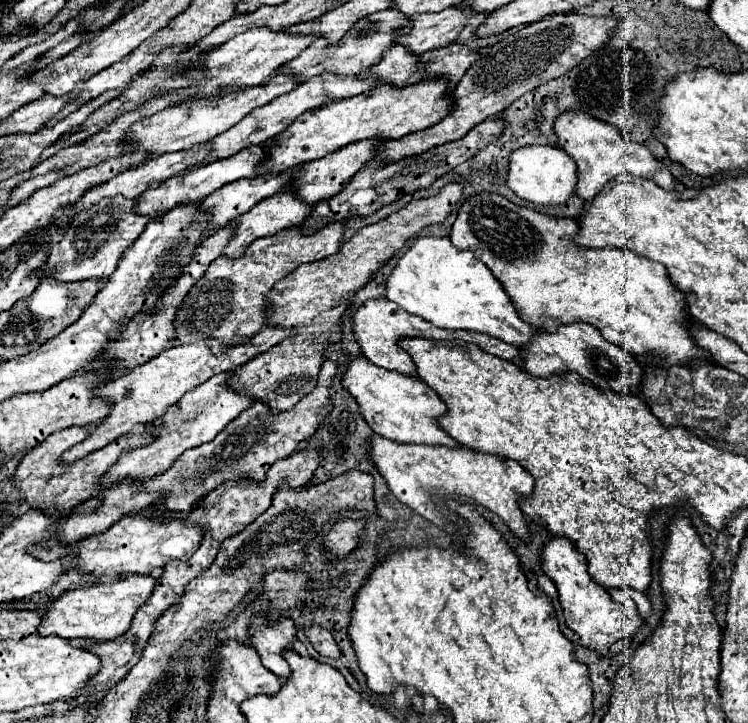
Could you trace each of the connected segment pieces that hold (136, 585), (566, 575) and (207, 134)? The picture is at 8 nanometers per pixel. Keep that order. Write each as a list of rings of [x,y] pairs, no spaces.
[[[126,576],[116,582],[94,584],[88,588],[64,592],[54,600],[50,610],[42,616],[38,632],[42,636],[60,636],[60,638],[90,638],[90,640],[116,640],[130,628],[130,622],[136,610],[150,598],[156,586],[152,576]]]
[[[552,538],[546,542],[542,552],[542,568],[558,588],[566,626],[578,634],[580,646],[594,650],[598,656],[608,656],[608,650],[614,642],[636,636],[642,630],[644,618],[638,614],[636,604],[632,600],[626,604],[614,602],[606,588],[592,580],[586,570],[584,556],[572,546],[568,538]]]
[[[274,74],[274,78],[270,78],[268,84],[260,84],[260,86],[246,86],[246,88],[238,88],[238,86],[226,86],[226,90],[222,90],[222,94],[214,96],[214,98],[190,98],[190,102],[182,102],[182,106],[168,106],[166,110],[144,118],[140,122],[136,122],[130,132],[126,134],[128,142],[136,142],[136,150],[144,150],[150,154],[166,154],[166,152],[178,152],[178,150],[186,150],[194,144],[200,142],[208,142],[210,138],[222,134],[224,130],[232,128],[236,122],[240,122],[244,116],[248,116],[252,110],[272,102],[276,96],[286,94],[290,90],[294,90],[300,82],[294,82],[294,78],[290,78],[290,74]]]

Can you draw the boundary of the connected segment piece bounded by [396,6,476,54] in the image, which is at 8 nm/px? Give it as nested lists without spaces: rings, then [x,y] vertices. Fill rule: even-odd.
[[[450,6],[434,14],[414,14],[410,16],[414,22],[412,32],[408,36],[398,38],[396,42],[404,44],[414,54],[424,54],[426,50],[442,48],[454,42],[464,30],[464,22],[474,16],[474,10],[466,12],[466,8],[462,6]]]

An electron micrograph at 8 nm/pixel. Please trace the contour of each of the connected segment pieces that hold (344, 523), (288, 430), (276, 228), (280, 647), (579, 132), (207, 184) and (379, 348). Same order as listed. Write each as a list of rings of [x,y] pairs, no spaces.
[[[338,520],[322,542],[332,556],[342,558],[358,546],[358,536],[362,528],[364,528],[362,520]]]
[[[326,360],[322,364],[322,370],[318,374],[318,386],[304,396],[292,410],[272,414],[270,408],[264,402],[254,402],[248,410],[244,410],[238,418],[234,418],[212,442],[202,444],[198,448],[186,450],[170,470],[164,474],[158,474],[146,482],[146,490],[162,490],[164,492],[164,504],[160,502],[156,510],[176,510],[176,512],[188,512],[194,506],[198,506],[208,492],[218,488],[218,484],[226,480],[236,478],[252,478],[256,482],[262,482],[266,478],[268,468],[280,460],[292,454],[298,444],[306,438],[310,438],[320,422],[330,414],[330,382],[338,372],[338,364],[332,360]]]
[[[280,192],[280,194],[274,194],[266,200],[262,200],[258,206],[254,206],[250,212],[246,212],[242,218],[238,218],[236,222],[236,234],[234,238],[230,240],[230,244],[224,248],[224,254],[230,256],[230,258],[238,258],[248,246],[252,240],[256,238],[262,238],[262,236],[272,236],[284,228],[290,228],[290,226],[298,226],[302,224],[310,214],[312,214],[314,206],[302,202],[294,192]]]
[[[254,618],[250,642],[260,654],[262,664],[270,672],[274,672],[284,680],[290,678],[290,666],[284,660],[284,652],[292,650],[292,644],[296,642],[296,624],[290,618],[270,626],[266,626],[260,618]]]
[[[564,112],[556,124],[554,130],[558,134],[558,144],[560,148],[564,148],[576,162],[578,166],[578,186],[576,186],[576,194],[584,200],[584,202],[592,202],[594,196],[616,176],[630,172],[632,176],[640,176],[640,178],[648,178],[652,182],[656,182],[662,188],[668,190],[676,190],[676,180],[670,174],[670,170],[654,158],[654,154],[642,146],[642,144],[634,144],[626,138],[620,136],[616,126],[610,126],[602,120],[592,118],[590,114],[584,112]]]
[[[262,144],[246,146],[246,150],[240,150],[238,154],[230,156],[230,158],[222,158],[218,162],[210,162],[204,166],[196,166],[192,170],[184,170],[182,174],[176,174],[160,184],[152,184],[144,194],[140,194],[136,210],[138,210],[138,214],[148,214],[148,216],[156,218],[158,214],[164,214],[172,206],[176,206],[176,202],[198,202],[198,200],[206,198],[208,194],[212,194],[214,190],[222,188],[224,184],[254,176],[254,170],[258,170],[258,158],[262,158]]]
[[[378,298],[378,300],[368,300],[368,302],[364,302],[362,308],[358,308],[358,312],[354,316],[354,336],[360,344],[362,354],[372,364],[378,364],[380,368],[386,368],[386,370],[400,372],[404,376],[418,378],[416,364],[412,360],[412,356],[406,350],[400,348],[400,340],[406,338],[406,336],[408,338],[420,336],[420,338],[432,338],[432,340],[450,340],[450,330],[436,328],[430,322],[426,322],[426,320],[414,316],[414,314],[408,314],[398,304],[394,304],[386,298]]]

